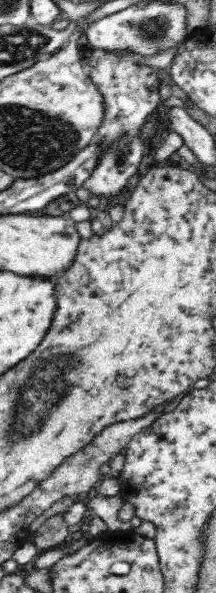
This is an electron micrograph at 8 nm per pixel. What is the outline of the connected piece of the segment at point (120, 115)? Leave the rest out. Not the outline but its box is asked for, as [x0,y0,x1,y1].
[83,48,161,202]

